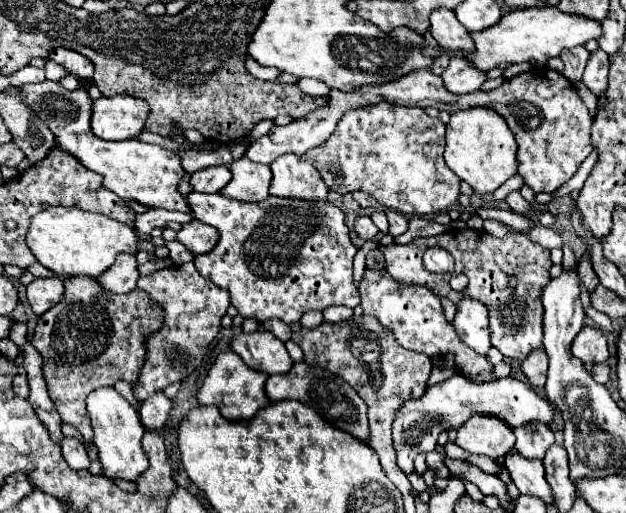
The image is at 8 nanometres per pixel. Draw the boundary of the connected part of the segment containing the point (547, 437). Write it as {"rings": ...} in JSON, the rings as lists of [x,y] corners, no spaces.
{"rings":[[[527,423],[515,429],[515,449],[527,459],[543,459],[545,451],[553,445],[553,431],[545,423]]]}

